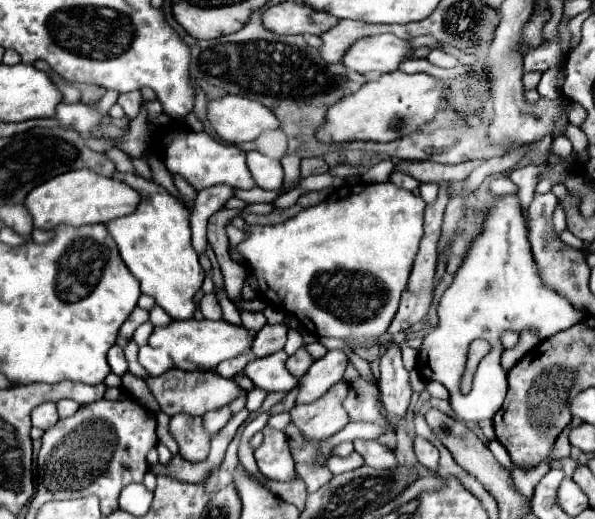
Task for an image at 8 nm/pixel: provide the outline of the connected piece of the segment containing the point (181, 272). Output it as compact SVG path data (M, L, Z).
M115 170L111 178L125 182L141 196L141 202L137 204L137 210L133 214L105 224L105 228L109 228L109 234L113 236L119 248L121 260L125 260L129 272L139 280L141 292L153 296L157 304L173 320L193 318L195 312L193 296L201 288L205 272L199 264L199 256L191 246L191 228L189 228L191 212L187 210L185 204L181 204L179 198L171 196L163 186L147 178L141 178L139 174L123 174Z

